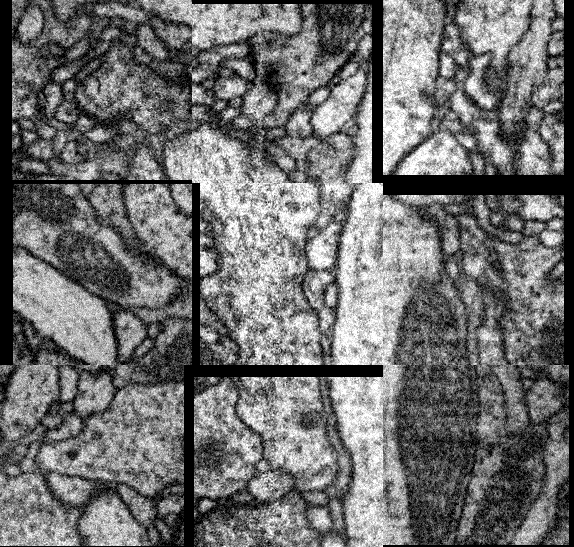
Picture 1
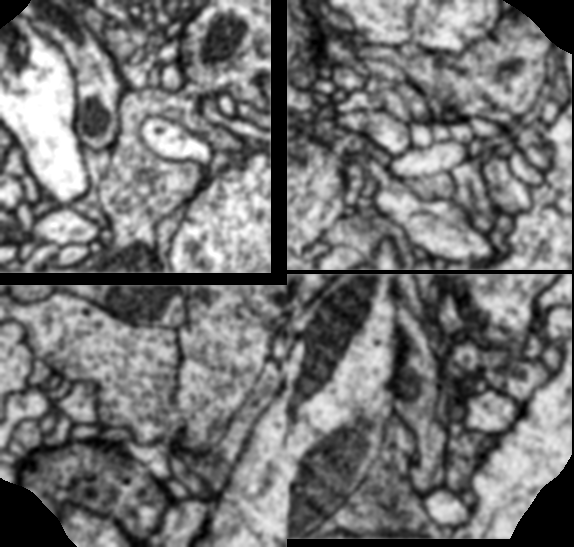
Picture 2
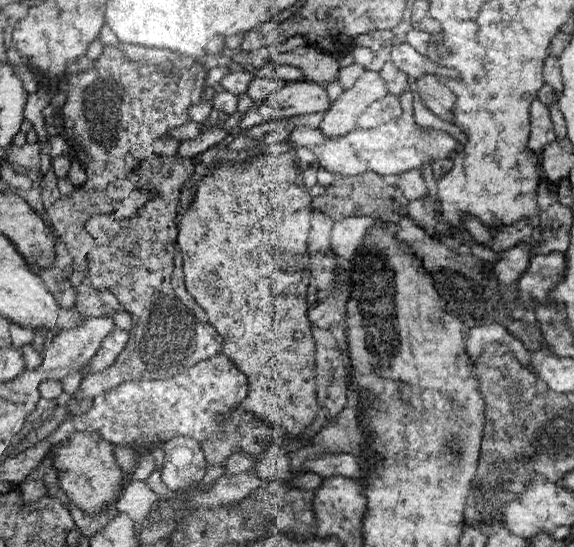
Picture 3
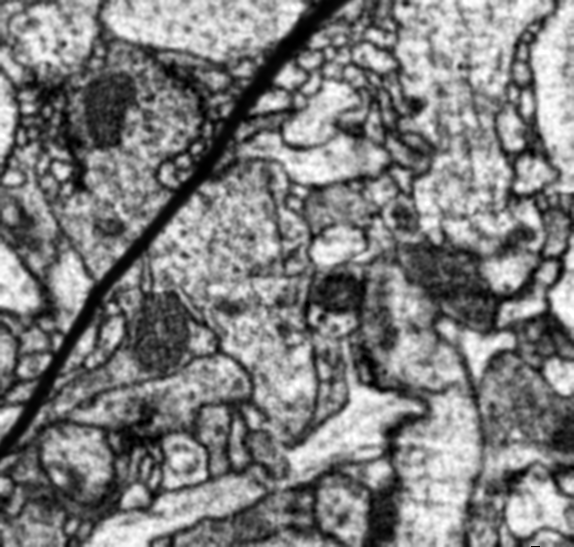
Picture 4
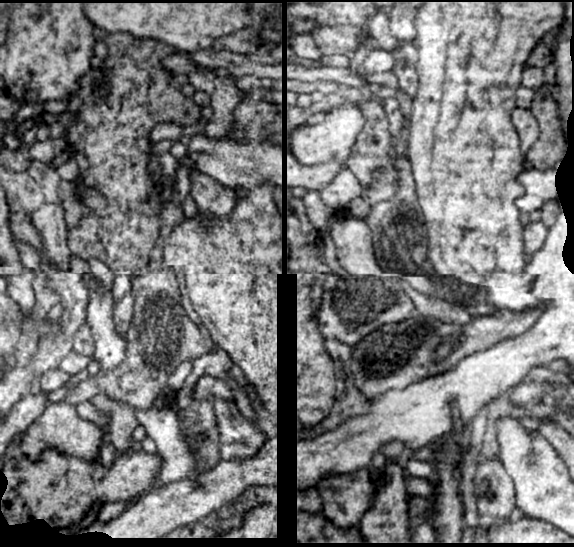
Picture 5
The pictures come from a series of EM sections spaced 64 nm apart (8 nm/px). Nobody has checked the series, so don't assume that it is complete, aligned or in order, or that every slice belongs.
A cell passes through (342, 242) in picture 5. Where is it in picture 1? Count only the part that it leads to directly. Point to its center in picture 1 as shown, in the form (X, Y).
(322, 252)

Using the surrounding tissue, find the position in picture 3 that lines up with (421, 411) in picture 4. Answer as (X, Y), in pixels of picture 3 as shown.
(417, 406)

